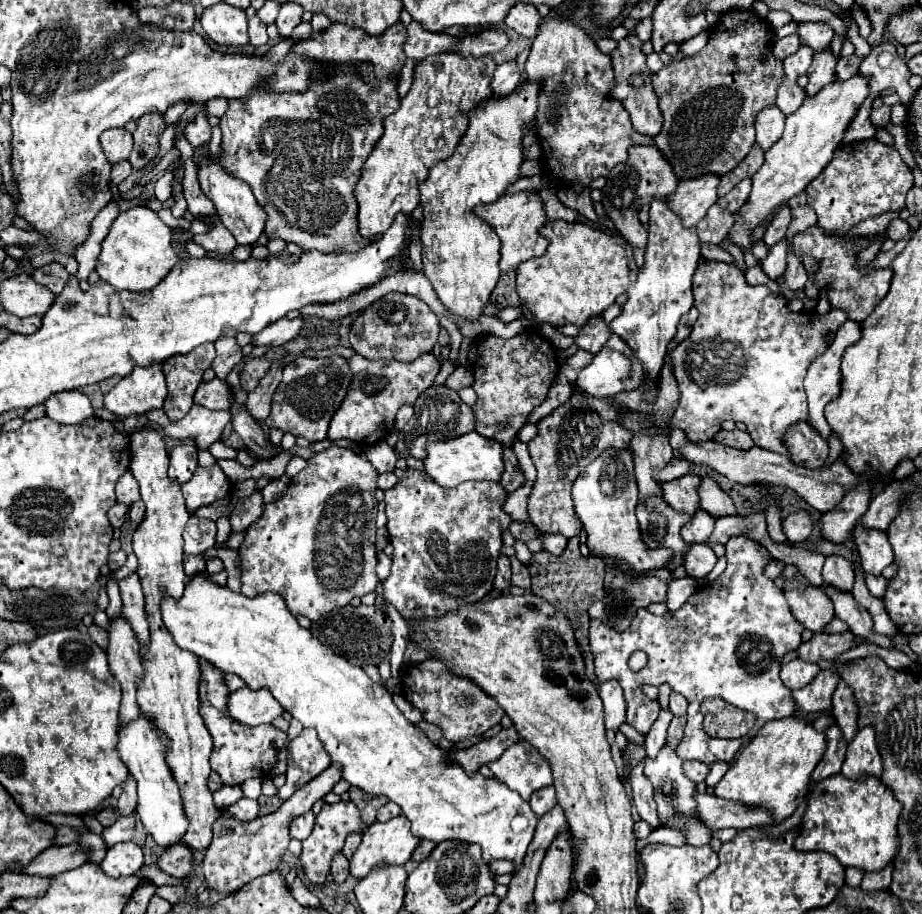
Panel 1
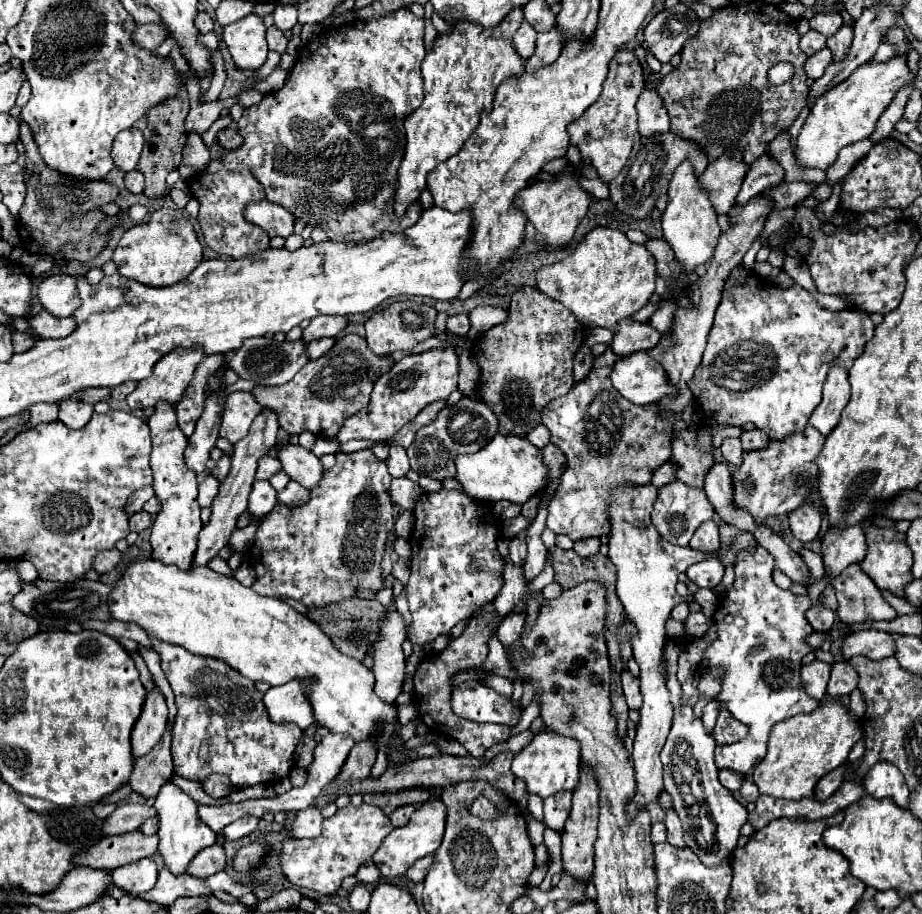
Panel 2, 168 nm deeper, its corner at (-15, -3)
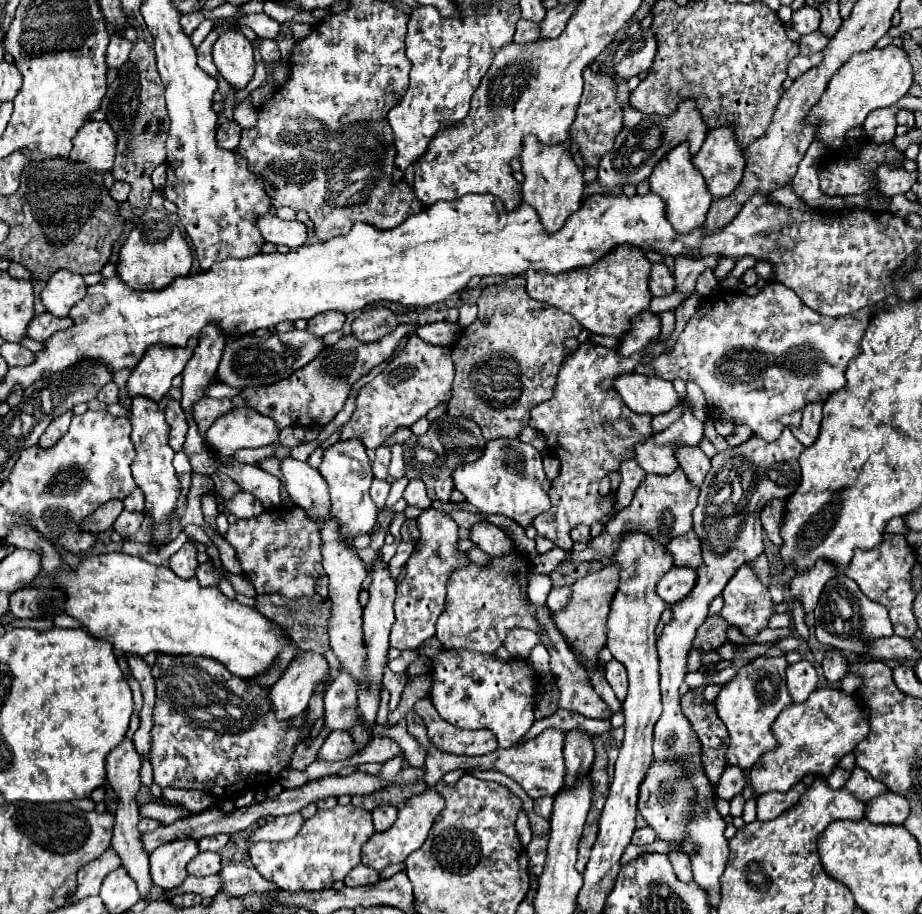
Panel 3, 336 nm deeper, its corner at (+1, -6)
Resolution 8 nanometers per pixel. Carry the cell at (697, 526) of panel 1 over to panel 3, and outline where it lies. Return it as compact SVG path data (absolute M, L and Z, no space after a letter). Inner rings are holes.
M688 532L682 534L678 538L674 538L666 548L670 548L674 564L676 566L690 566L690 568L698 568L702 564L702 552L700 552L700 540L696 536L696 532Z

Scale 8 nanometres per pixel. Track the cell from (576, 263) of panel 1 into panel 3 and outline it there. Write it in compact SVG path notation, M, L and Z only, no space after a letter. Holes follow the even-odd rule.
M620 246L590 264L588 268L576 268L572 272L560 274L546 274L546 272L524 272L526 278L526 292L534 300L552 304L568 314L572 314L582 328L590 330L592 334L602 336L616 336L620 338L628 328L630 320L644 312L650 304L650 290L648 290L648 274L650 262L644 258L642 250L634 246Z

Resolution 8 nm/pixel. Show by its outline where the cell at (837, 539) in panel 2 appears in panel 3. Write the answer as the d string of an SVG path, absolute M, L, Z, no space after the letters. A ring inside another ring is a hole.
M818 560L814 568L808 568L808 572L798 572L792 578L790 590L802 602L806 612L812 612L816 608L820 592L832 576L836 576L836 566L828 564L826 560Z

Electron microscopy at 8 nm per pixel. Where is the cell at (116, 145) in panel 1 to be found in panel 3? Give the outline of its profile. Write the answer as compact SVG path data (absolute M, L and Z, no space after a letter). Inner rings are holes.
M88 120L74 138L70 158L88 162L98 172L112 170L116 156L116 134L108 122Z

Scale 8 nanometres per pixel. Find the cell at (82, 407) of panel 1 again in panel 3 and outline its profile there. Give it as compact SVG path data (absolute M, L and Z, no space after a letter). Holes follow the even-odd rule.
M68 410L68 412L66 412L66 414L62 414L62 416L58 416L56 420L52 420L52 422L50 422L50 426L46 428L46 432L40 436L38 444L40 444L40 446L44 446L44 448L48 448L48 446L56 444L56 442L58 442L58 440L68 432L70 418L72 418L72 410Z

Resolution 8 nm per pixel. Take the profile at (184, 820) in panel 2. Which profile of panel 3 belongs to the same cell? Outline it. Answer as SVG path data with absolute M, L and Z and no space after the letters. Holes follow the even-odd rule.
M180 838L170 844L158 846L150 854L150 876L152 882L164 890L176 888L188 876L186 864L200 852L198 840Z

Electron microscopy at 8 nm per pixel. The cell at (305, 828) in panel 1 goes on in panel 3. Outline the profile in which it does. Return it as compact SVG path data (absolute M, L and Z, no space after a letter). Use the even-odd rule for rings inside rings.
M294 813L288 814L288 816L278 816L270 822L266 822L262 828L258 828L250 842L256 842L256 840L266 840L266 842L282 842L282 840L292 840L300 828L304 824L304 818L302 814Z

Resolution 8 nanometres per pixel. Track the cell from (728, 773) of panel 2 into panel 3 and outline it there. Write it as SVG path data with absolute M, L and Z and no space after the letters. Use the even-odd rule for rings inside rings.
M728 766L724 776L720 776L720 784L716 784L716 796L730 800L732 796L742 792L744 784L746 784L744 770L738 768L738 766Z

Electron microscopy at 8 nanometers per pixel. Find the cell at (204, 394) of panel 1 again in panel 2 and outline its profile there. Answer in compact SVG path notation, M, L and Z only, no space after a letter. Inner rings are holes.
M246 391L230 393L224 405L220 437L228 439L232 445L238 443L242 437L248 435L248 429L258 413L262 413L262 407L254 401L252 393Z

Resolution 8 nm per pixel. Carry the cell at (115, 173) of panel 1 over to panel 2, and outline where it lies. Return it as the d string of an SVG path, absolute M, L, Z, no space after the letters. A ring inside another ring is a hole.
M128 171L126 173L126 189L130 191L130 193L134 193L134 195L138 195L138 193L142 193L144 191L144 175L140 173L140 171Z

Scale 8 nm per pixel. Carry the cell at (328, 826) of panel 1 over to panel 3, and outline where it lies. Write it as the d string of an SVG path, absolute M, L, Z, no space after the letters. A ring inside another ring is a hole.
M352 804L336 806L332 810L318 810L316 816L304 822L302 830L292 840L252 844L250 858L254 868L278 888L290 892L320 892L332 888L336 880L344 880L346 874L360 864L360 850L374 832L372 814L368 810Z

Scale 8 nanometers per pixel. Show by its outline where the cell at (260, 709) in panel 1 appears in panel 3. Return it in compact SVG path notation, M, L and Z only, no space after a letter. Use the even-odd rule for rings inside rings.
M302 652L280 680L270 688L270 704L274 708L276 720L290 720L300 716L310 702L314 684L328 674L328 662L316 652Z

